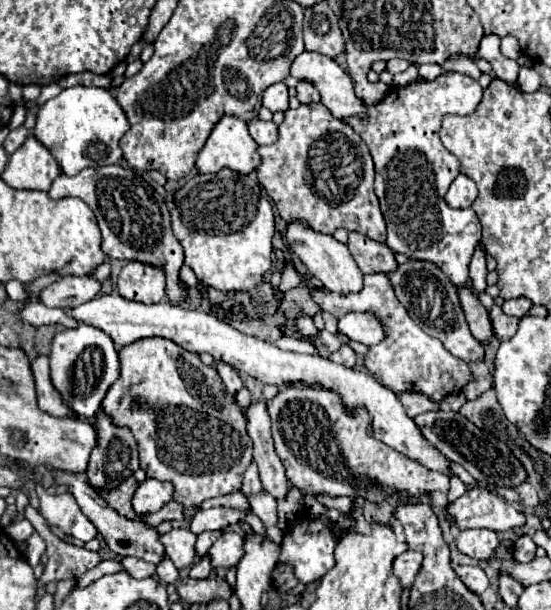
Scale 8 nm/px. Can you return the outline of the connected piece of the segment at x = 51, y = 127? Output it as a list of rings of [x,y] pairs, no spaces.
[[[76,85],[62,89],[60,95],[40,107],[32,133],[54,155],[64,175],[76,175],[86,167],[104,167],[116,163],[122,157],[120,137],[128,129],[130,123],[108,89]]]

